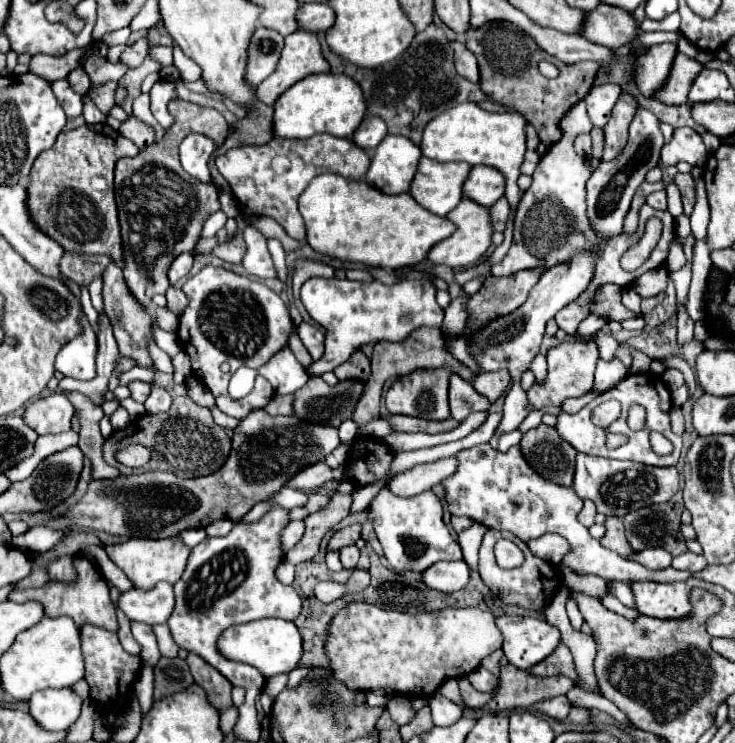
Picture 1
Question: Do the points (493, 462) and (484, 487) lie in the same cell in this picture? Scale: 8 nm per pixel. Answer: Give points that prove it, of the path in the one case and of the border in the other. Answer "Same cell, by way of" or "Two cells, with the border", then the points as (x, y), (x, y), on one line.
Same cell, by way of (479, 475)

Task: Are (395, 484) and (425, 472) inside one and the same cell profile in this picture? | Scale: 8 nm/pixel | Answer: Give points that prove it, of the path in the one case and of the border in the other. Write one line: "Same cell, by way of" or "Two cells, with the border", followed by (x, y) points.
Same cell, by way of (410, 480)

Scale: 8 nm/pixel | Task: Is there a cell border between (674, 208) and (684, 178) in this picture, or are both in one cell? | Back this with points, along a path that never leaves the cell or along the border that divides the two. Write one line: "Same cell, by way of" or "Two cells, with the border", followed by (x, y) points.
Two cells, with the border (673, 182), (675, 183), (675, 186), (678, 186), (678, 189), (681, 193), (683, 213)

